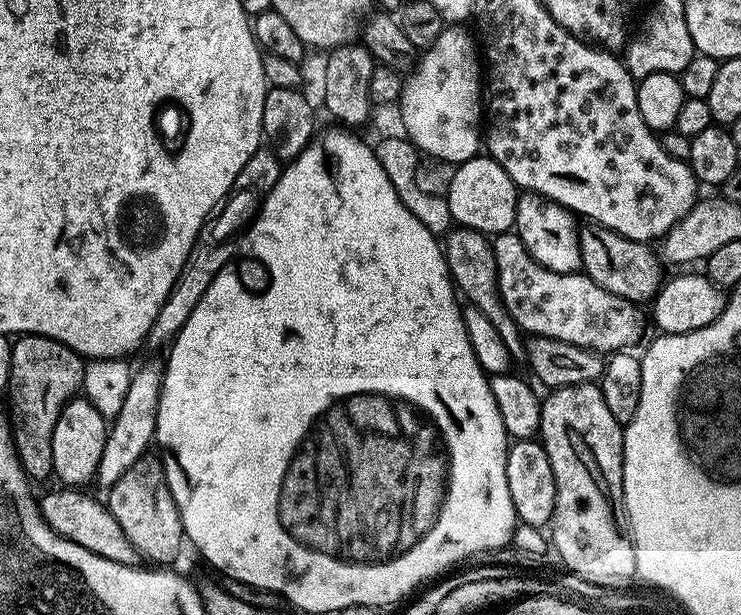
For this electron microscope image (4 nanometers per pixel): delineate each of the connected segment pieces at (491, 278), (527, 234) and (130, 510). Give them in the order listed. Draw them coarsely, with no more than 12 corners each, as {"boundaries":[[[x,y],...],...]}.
{"boundaries":[[[456,226],[444,261],[459,295],[482,310],[513,358],[522,329],[500,296],[492,240]],[[538,192],[516,198],[514,231],[539,264],[579,273],[577,217]],[[159,455],[107,489],[118,526],[155,565],[173,563],[184,527]]]}

